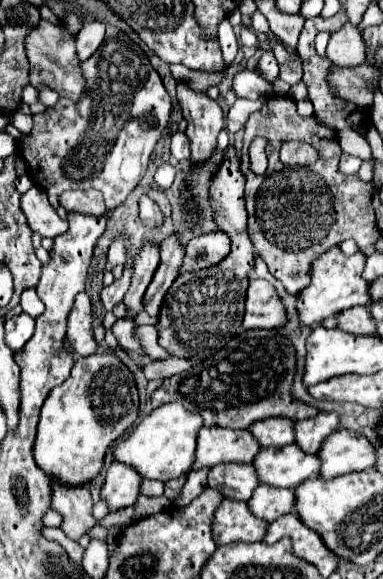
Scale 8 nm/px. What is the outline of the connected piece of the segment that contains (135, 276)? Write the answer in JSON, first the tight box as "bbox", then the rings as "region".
{"bbox":[124,242,160,318],"region":[[[146,242],[136,260],[134,260],[134,272],[132,272],[132,284],[124,298],[124,304],[128,306],[128,318],[132,318],[136,312],[142,310],[142,296],[148,288],[156,268],[160,264],[160,244],[158,242]]]}

